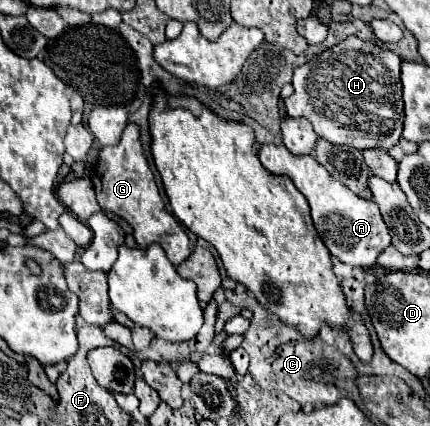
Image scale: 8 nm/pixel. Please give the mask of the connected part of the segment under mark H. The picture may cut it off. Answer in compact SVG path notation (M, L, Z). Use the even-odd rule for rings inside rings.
M354 35L316 55L312 61L294 69L294 93L286 97L286 109L290 117L308 117L314 131L328 139L334 145L350 145L356 149L380 147L390 151L400 135L404 123L404 101L402 101L402 85L400 85L400 63L402 59L388 49L378 47L372 41L358 39Z

